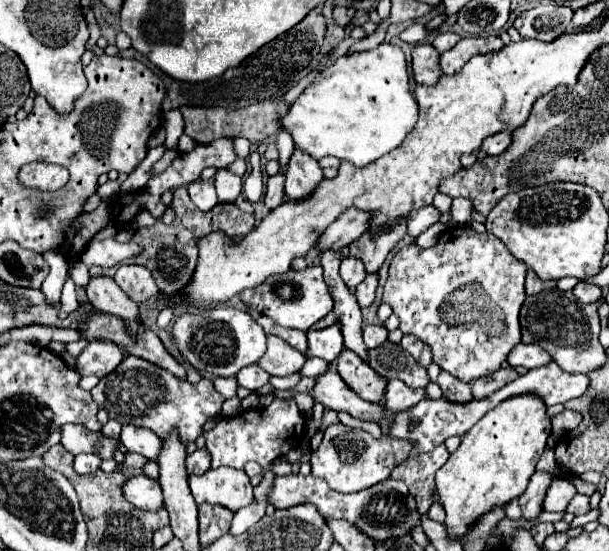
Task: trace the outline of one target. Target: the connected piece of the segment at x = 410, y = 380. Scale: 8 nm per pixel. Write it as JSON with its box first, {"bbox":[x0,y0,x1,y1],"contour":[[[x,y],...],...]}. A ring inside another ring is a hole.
{"bbox":[369,341,429,387],"contour":[[[385,341],[369,351],[369,365],[385,379],[401,379],[407,387],[427,387],[429,375],[401,345]]]}

